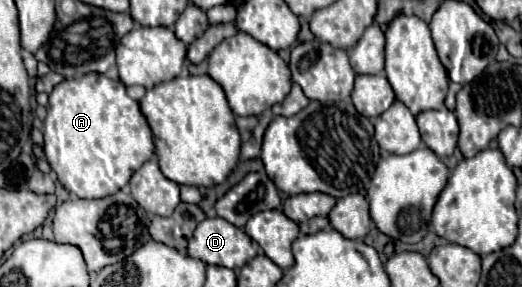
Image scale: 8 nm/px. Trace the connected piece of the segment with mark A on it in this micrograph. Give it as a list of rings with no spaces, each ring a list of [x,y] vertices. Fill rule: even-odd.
[[[90,73],[82,79],[64,79],[50,93],[48,115],[44,119],[44,153],[66,191],[82,199],[100,199],[114,195],[128,185],[132,173],[152,157],[154,141],[138,103],[126,95],[126,87],[106,75]]]

